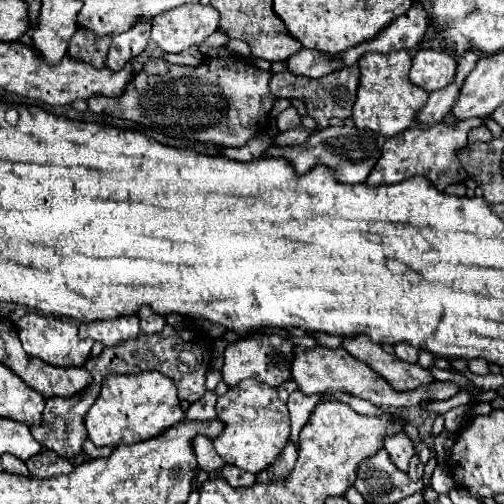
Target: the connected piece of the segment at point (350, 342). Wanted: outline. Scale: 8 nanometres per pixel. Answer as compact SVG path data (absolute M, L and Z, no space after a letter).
M362 333L356 337L344 337L342 347L352 357L366 363L376 373L380 373L384 379L388 379L388 383L394 389L408 391L408 389L416 389L420 385L428 385L432 381L432 375L428 369L424 369L420 365L404 363L398 357L392 357L378 343L370 341Z

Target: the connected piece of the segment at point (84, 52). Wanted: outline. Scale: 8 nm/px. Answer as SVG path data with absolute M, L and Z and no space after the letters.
M76 31L68 43L68 57L74 61L84 61L94 67L102 67L106 61L110 39L104 37L100 41L92 41L92 37L84 37L84 33Z

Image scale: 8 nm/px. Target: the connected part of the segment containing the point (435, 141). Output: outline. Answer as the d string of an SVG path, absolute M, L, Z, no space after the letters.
M468 119L460 121L454 125L446 123L436 123L436 125L412 125L410 129L390 137L384 143L382 157L372 169L372 173L366 179L366 185L388 185L388 183L398 183L414 175L424 175L438 191L444 191L452 183L462 183L468 179L464 173L460 161L458 161L458 151L460 147L466 147L466 133L468 129L474 129L476 125L482 125L482 119Z

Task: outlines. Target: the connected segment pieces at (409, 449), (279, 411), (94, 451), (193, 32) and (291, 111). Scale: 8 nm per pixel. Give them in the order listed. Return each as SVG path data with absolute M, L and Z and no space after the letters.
M404 431L386 437L384 449L390 453L390 459L396 467L400 467L402 471L408 471L408 463L410 463L410 457L414 453L414 445Z
M244 379L228 387L228 391L218 397L216 411L218 419L224 423L224 431L214 439L214 447L228 465L236 465L242 471L264 471L280 455L290 437L286 403L278 399L278 391L274 387L268 387L264 383Z
M86 441L84 447L82 447L82 451L84 451L88 457L96 459L96 457L106 457L106 455L110 455L110 453L114 451L114 447L96 447L96 445L92 445L92 441Z
M182 5L160 13L152 19L152 39L164 53L180 53L192 45L200 45L208 35L218 29L218 11L212 5Z
M288 107L286 111L282 111L282 113L278 115L276 123L278 123L278 129L280 129L280 131L296 129L296 127L300 125L300 115L298 115L298 111L296 111L294 107Z

